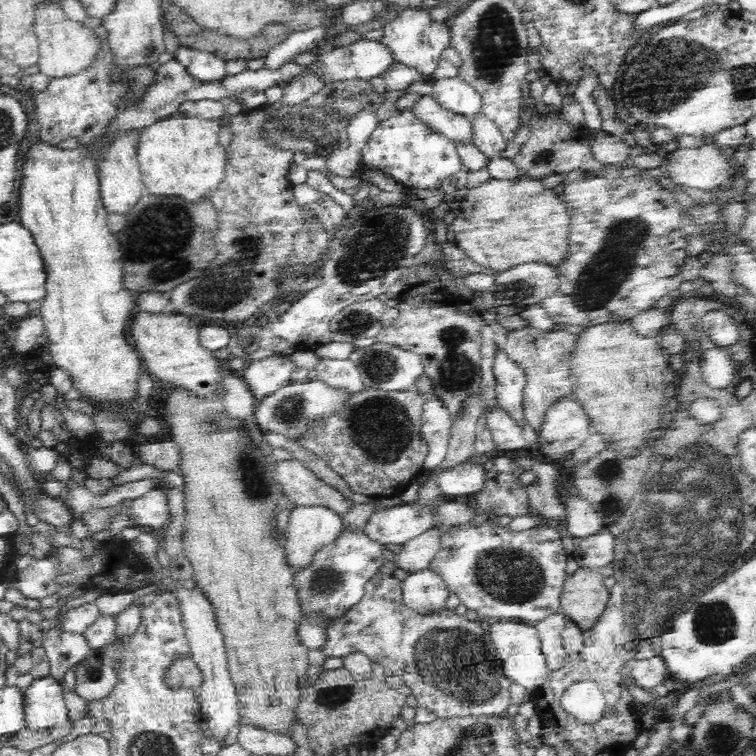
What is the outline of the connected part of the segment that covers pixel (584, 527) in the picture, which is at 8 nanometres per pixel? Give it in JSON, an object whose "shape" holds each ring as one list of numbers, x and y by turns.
{"shape":[[580,495,568,496,565,504,566,518,562,529,576,541,587,538,601,530,602,517,592,509,591,503]]}

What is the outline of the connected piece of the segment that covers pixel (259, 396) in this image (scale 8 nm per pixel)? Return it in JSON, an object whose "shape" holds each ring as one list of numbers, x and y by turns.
{"shape":[[278,353,247,363,242,380,250,387,258,404,292,383,291,372,295,364,289,356,290,354]]}

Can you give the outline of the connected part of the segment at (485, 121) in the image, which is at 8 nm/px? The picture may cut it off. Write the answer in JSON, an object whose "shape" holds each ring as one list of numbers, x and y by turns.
{"shape":[[478,114,472,120,472,131,474,131,474,144,484,156,494,158,506,158,506,148,512,143,504,138,500,129,484,114]]}

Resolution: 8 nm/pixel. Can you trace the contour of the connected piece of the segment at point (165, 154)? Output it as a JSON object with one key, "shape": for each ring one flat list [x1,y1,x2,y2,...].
{"shape":[[177,113,144,127,137,158,145,193,178,196,190,204,209,198,226,177,227,148,218,141,219,127,218,119,186,118]]}

